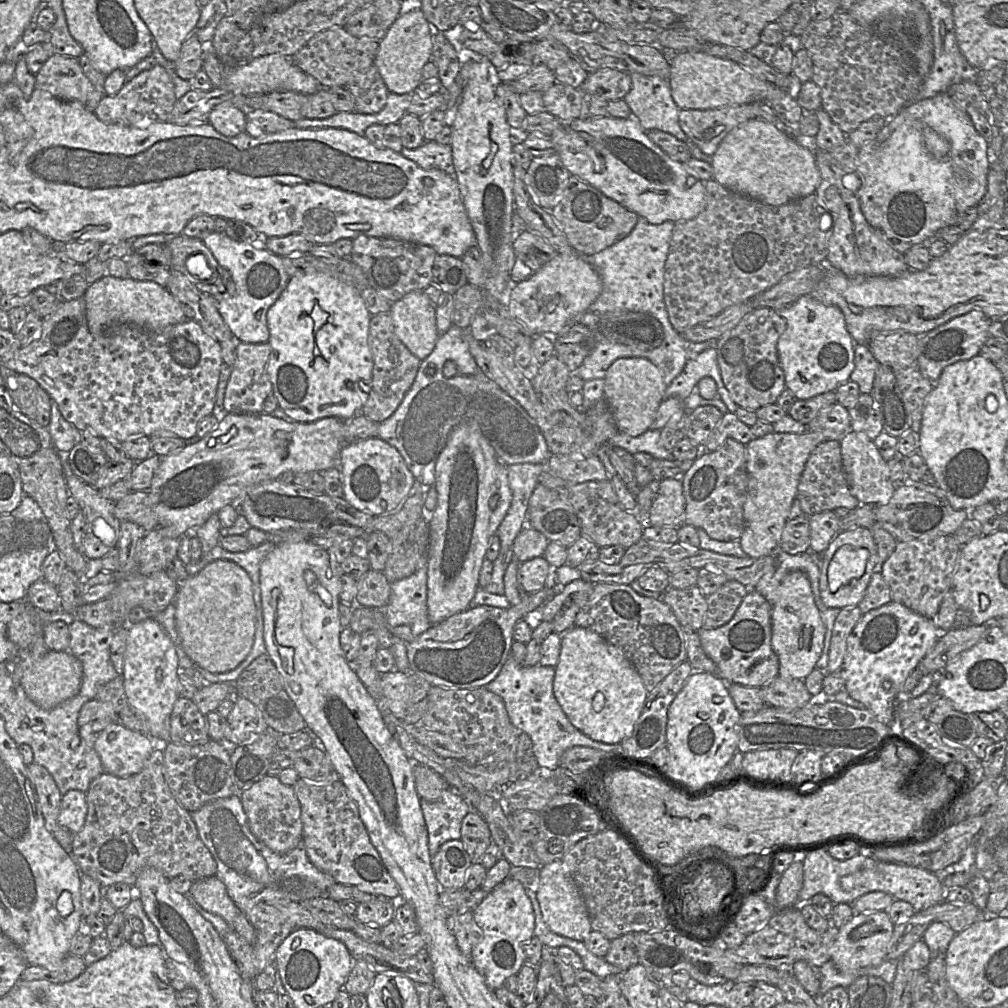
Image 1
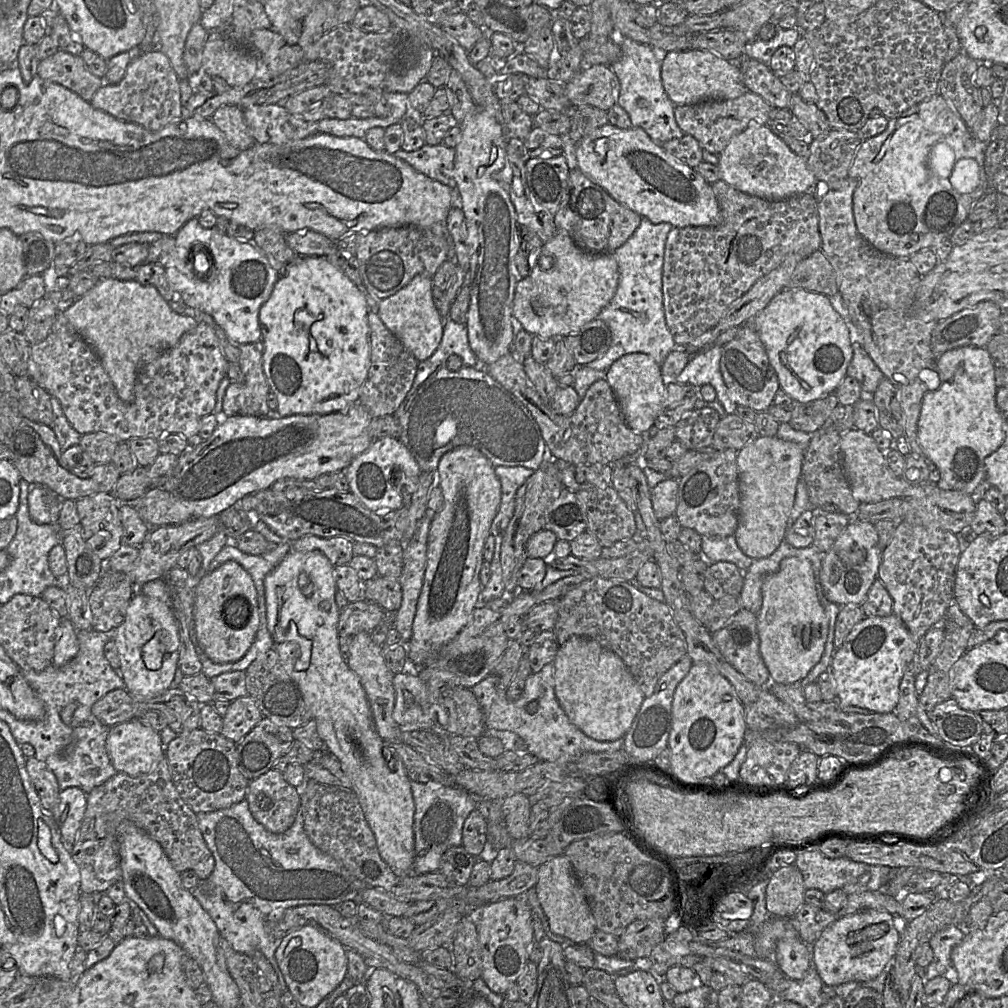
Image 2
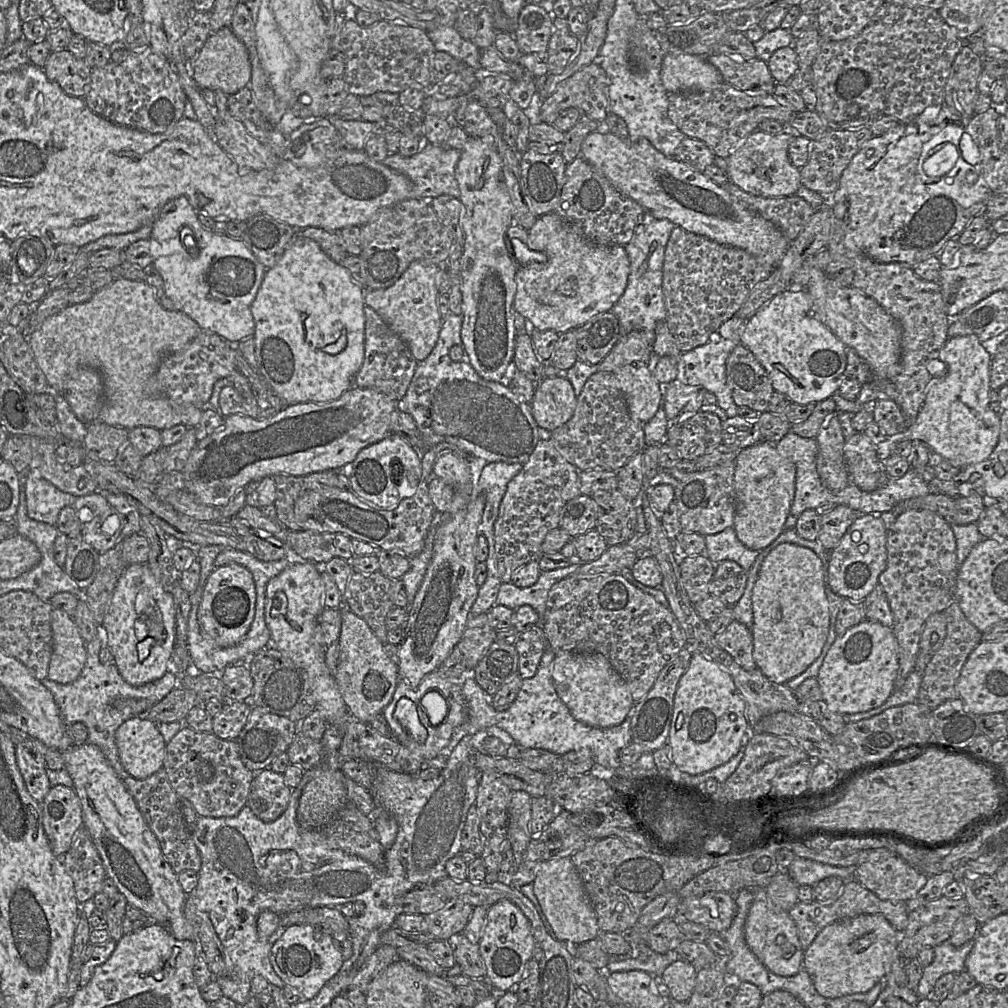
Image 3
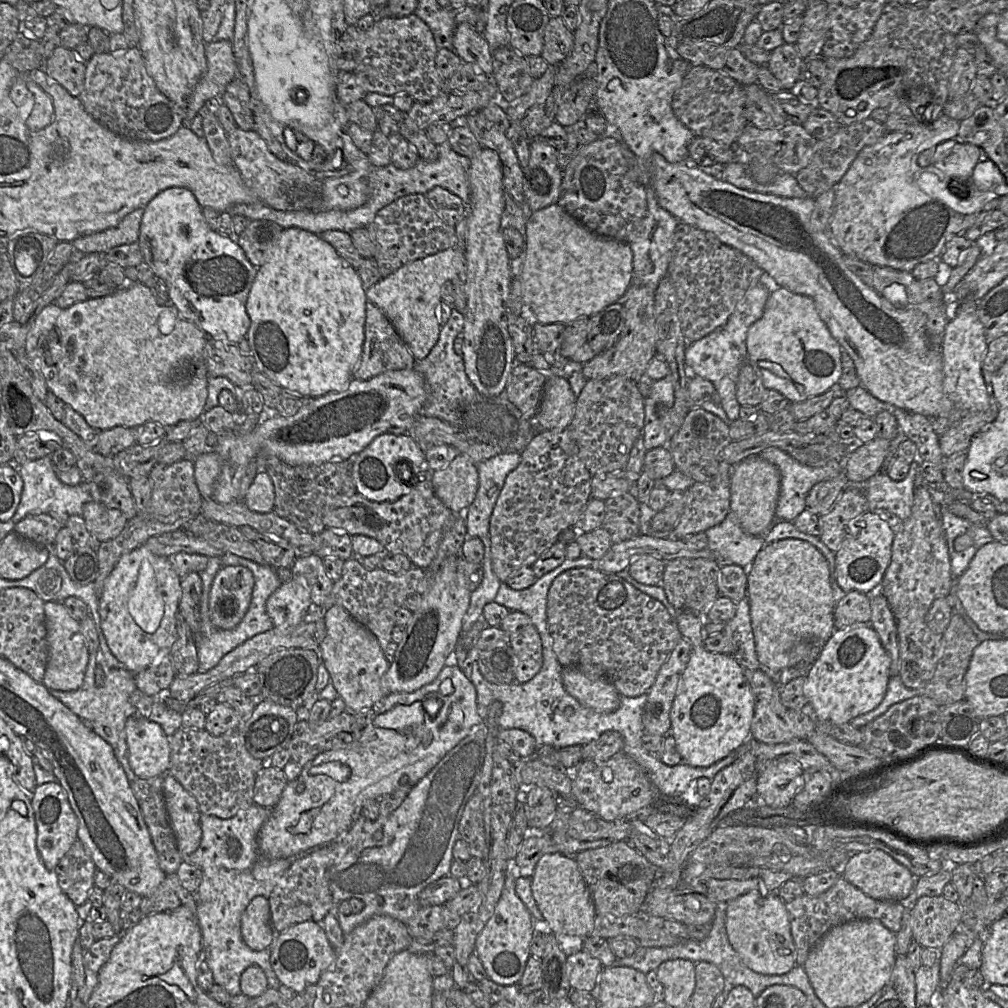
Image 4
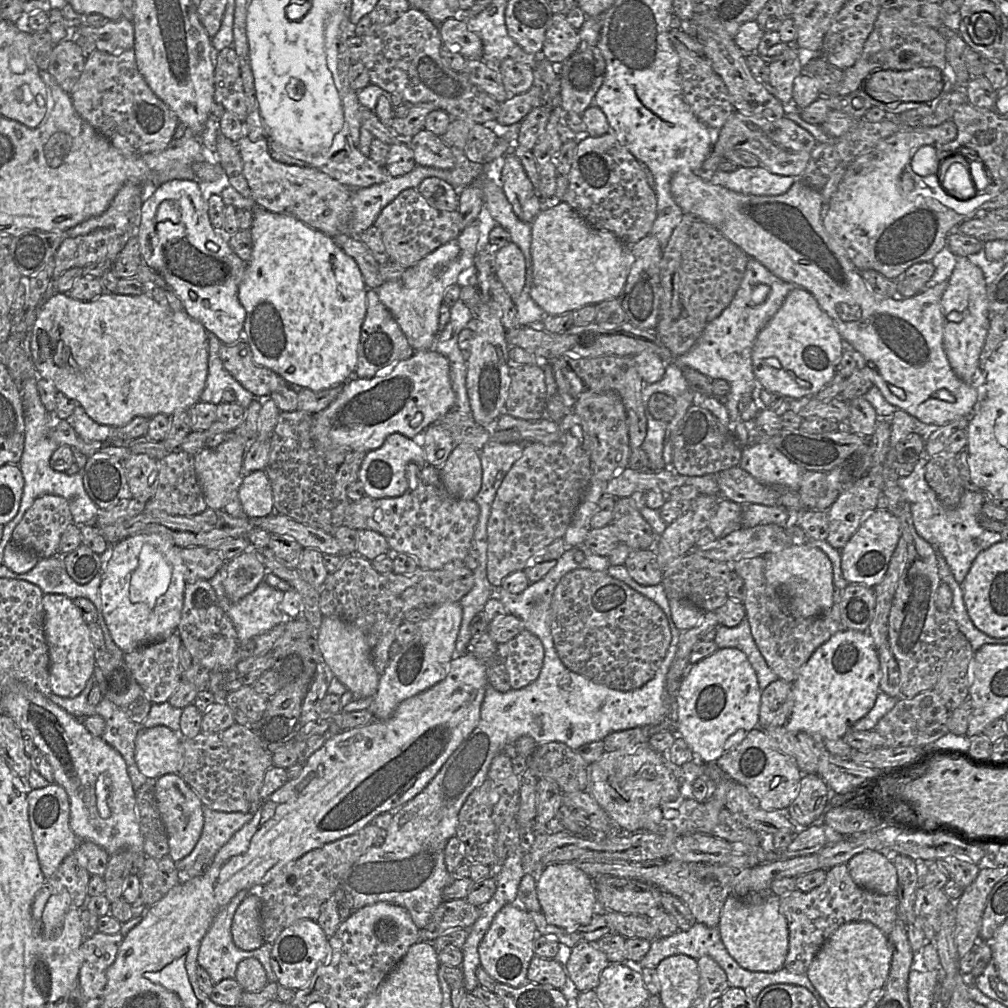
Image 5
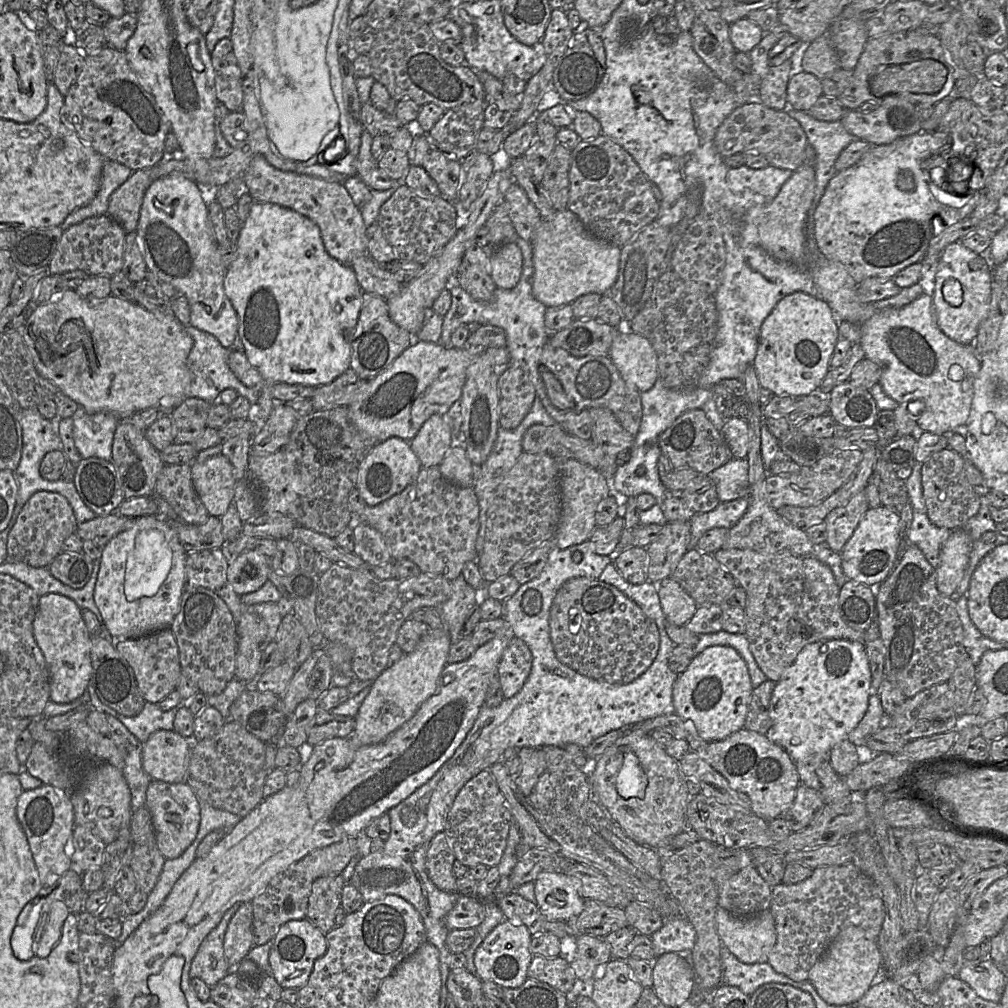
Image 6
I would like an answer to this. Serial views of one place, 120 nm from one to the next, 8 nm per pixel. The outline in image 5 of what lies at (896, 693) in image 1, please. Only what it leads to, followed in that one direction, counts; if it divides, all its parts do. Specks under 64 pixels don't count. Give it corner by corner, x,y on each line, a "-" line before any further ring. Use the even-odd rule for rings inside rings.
842,630
820,646
800,669
792,686
794,707
784,726
789,731
818,734
823,739
842,739
873,708
880,678
878,651
869,633

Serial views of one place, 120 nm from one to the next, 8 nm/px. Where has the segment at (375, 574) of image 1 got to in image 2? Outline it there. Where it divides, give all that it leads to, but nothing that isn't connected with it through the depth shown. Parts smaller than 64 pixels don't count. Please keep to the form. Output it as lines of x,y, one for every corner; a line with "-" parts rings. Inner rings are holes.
376,577
363,582
363,598
378,604
385,612
396,612
402,603
402,589
398,579

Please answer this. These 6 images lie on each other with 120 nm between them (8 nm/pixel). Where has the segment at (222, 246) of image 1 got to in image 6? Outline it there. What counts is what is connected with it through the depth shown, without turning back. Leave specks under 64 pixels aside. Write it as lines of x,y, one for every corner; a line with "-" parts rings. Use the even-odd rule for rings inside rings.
170,174
151,183
143,197
135,233
147,269
161,282
171,284
177,294
187,298
190,305
190,326
213,335
225,348
240,348
237,313
223,288
227,268
223,267
217,252
219,244
214,238
207,205
201,198
198,185
181,174

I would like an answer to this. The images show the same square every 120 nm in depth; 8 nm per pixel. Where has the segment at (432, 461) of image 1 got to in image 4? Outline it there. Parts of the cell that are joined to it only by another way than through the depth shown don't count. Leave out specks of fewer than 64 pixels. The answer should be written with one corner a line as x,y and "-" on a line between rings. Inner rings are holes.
453,308
445,325
441,327
439,338
426,358
416,361
415,369
424,377
427,386
426,401
420,414
439,418
462,432
468,439
486,443
498,448
500,453
521,453
538,428
534,420
527,420
512,404
505,390
497,396
488,397
473,386
465,372
464,360
456,354
454,341
462,333
465,317

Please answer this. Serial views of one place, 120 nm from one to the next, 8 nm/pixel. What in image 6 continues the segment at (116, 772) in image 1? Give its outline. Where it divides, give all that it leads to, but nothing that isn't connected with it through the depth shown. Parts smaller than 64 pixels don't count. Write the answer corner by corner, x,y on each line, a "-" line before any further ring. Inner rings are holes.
158,730
142,745
142,767
152,780
172,784
185,782
191,746
191,740
182,737
174,730

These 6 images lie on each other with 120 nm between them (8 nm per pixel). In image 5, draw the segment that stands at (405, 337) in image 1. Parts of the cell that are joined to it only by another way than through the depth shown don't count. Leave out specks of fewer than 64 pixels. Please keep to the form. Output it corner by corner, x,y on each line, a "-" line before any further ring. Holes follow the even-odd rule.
476,220
463,228
454,240
438,247
407,268
399,279
384,281
376,289
380,301
390,311
415,351
434,350
444,293
449,286
457,283
460,274
466,276
465,270
474,265
479,238

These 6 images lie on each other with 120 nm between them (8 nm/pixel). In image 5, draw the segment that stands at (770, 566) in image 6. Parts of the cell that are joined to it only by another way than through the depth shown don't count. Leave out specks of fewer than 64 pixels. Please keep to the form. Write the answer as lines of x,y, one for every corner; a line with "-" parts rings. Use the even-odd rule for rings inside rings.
744,558
731,563
731,570
740,575
745,584
745,615
748,618
754,641
768,666
779,679
793,683
800,669
813,653
833,635
845,630
841,623
839,602
824,615
816,618
800,618
790,608
787,596
771,586
765,576
765,558

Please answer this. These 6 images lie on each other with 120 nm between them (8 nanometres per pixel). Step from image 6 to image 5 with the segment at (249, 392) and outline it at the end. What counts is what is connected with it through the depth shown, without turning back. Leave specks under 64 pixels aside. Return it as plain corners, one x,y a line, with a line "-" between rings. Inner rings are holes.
207,331
208,338
208,372
205,387
200,396
200,402
218,405
224,390
232,390
235,402
244,409
248,408
254,397
245,390
223,367
219,358
219,349
222,343
215,335

